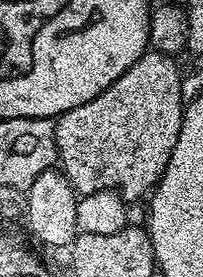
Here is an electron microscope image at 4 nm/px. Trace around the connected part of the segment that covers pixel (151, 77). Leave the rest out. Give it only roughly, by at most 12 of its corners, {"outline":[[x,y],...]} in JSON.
{"outline":[[146,50],[56,117],[78,197],[132,202],[181,129],[183,72]]}

